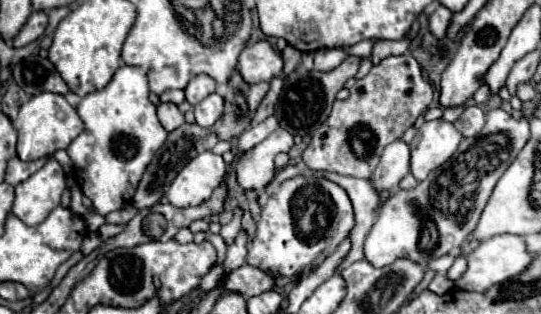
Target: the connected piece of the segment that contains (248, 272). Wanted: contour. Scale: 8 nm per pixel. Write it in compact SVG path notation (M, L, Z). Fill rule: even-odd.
M247 263L239 269L235 269L231 275L227 275L225 287L229 291L241 293L245 297L253 297L253 295L261 295L269 289L275 287L273 279L269 275L265 275L261 269L257 267L249 267Z

